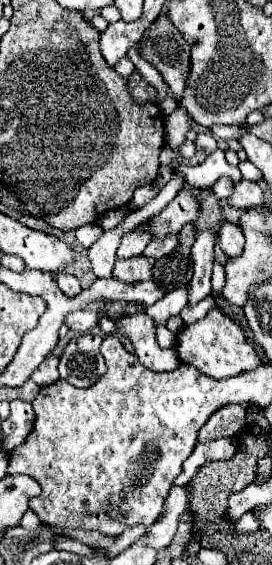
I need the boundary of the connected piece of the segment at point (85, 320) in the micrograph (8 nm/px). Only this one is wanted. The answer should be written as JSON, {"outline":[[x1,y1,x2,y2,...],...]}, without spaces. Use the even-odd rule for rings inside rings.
{"outline":[[88,308,88,310,78,310,74,314,69,314,65,318,67,326,76,332,86,332,90,328,96,326,96,310,94,308]]}

